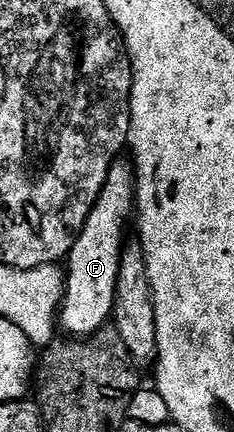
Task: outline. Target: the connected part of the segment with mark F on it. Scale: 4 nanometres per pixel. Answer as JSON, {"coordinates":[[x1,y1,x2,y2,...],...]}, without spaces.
{"coordinates":[[117,161,113,163,106,177,106,185,90,213,86,217,86,225,80,230,80,236,72,252,66,260,66,282,64,284,64,301,58,312,58,323,72,337,87,337,100,330,111,320,112,311,116,308,116,286,118,285,118,265,120,253,124,250,126,236,124,230,128,227,128,218,133,218,136,201,136,185,134,182,134,167,131,162]]}

